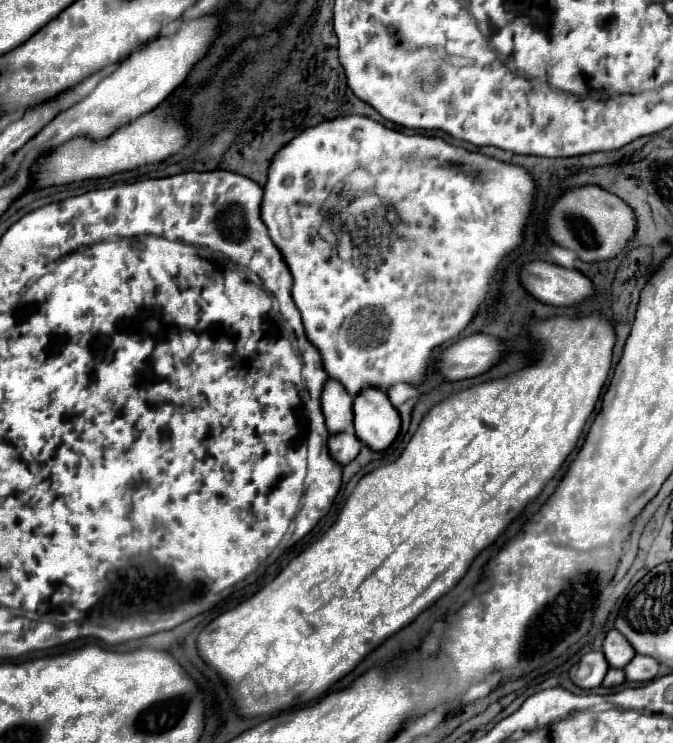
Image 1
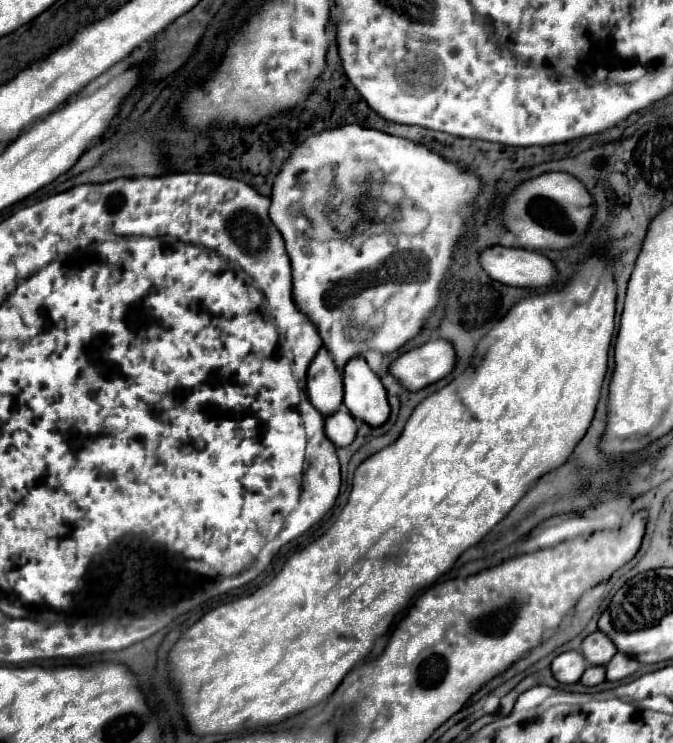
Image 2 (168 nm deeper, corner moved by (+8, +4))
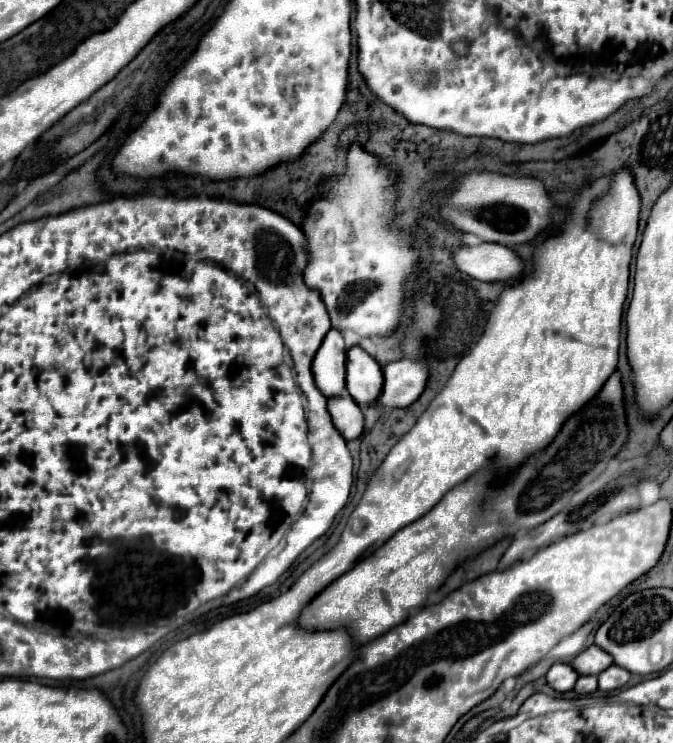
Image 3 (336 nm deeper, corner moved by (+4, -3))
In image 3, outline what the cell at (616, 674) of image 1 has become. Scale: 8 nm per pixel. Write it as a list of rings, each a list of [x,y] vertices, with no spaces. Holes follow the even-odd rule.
[[[580,676],[574,690],[578,694],[592,694],[598,690],[598,678],[596,676]]]

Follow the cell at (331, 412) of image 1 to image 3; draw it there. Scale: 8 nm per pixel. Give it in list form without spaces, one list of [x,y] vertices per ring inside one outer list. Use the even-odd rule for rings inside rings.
[[[330,330],[314,356],[312,374],[320,392],[330,396],[342,396],[346,390],[346,348],[338,330]]]

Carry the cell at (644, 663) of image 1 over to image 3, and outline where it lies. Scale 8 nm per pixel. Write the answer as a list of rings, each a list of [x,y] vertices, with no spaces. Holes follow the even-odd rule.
[[[612,664],[610,668],[606,668],[602,674],[598,674],[598,690],[602,692],[612,692],[612,690],[618,690],[622,686],[628,684],[632,674],[628,674],[628,670]]]

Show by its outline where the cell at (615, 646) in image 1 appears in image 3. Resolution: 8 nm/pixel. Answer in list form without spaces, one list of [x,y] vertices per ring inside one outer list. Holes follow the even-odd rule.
[[[592,644],[582,654],[578,654],[570,664],[578,674],[600,674],[608,666],[612,666],[612,656],[604,652],[600,646]]]

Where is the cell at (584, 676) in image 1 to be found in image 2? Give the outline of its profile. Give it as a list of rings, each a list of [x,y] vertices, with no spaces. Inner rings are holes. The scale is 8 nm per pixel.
[[[568,651],[568,653],[560,653],[550,669],[552,669],[552,675],[556,677],[556,681],[560,683],[578,683],[584,669],[588,667],[588,663],[584,661],[584,655],[580,651]]]

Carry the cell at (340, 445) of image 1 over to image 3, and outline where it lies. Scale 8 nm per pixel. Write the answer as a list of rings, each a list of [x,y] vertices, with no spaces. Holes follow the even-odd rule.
[[[342,394],[340,398],[328,400],[328,412],[336,430],[344,436],[344,440],[356,440],[364,432],[364,418],[360,406],[352,400],[350,394]]]

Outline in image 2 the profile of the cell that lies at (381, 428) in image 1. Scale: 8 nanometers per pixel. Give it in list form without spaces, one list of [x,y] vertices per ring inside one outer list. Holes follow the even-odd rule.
[[[362,355],[352,357],[344,367],[344,405],[372,427],[382,425],[390,415],[386,389]]]

